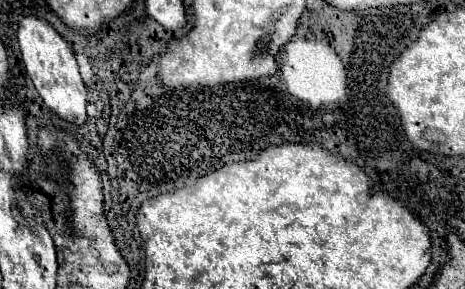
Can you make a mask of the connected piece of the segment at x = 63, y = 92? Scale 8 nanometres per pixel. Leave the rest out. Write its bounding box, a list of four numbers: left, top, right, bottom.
[17,16,87,124]

